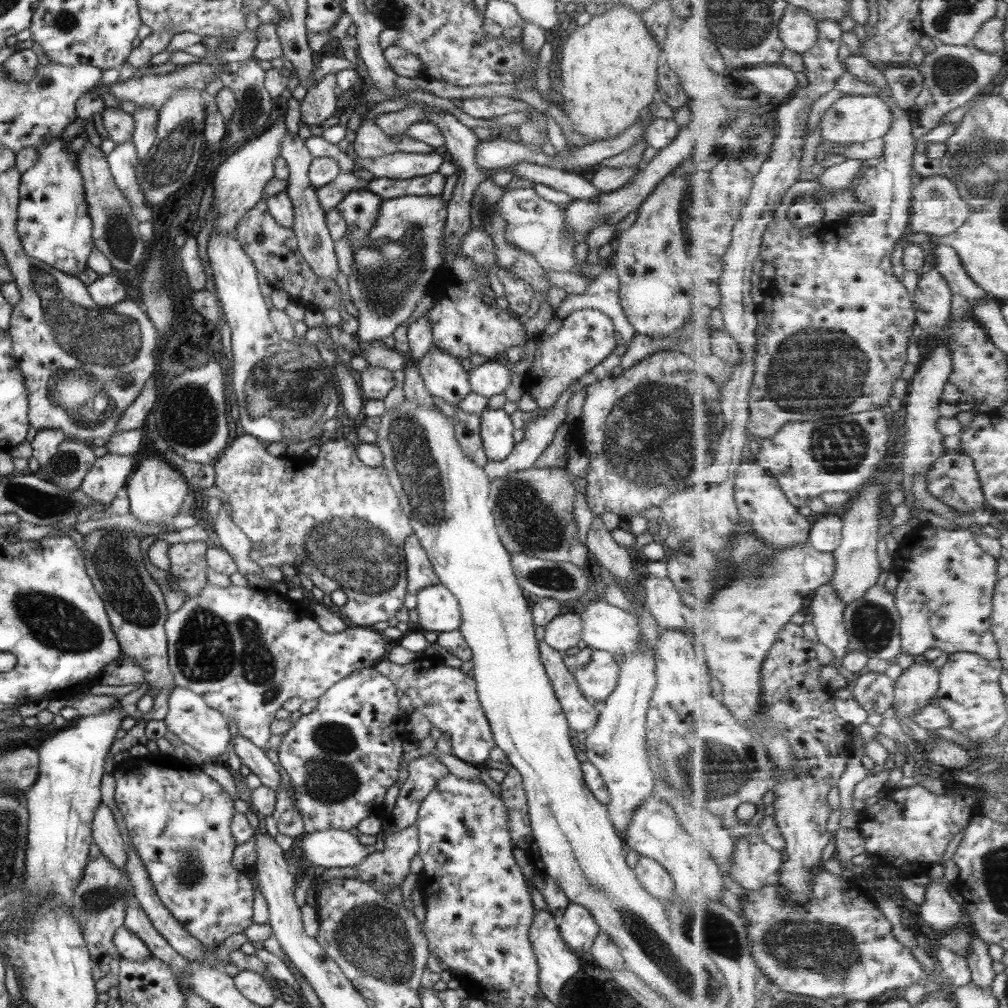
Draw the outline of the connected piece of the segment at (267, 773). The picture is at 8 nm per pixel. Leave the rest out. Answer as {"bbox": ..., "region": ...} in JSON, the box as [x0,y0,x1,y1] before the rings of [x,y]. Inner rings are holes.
{"bbox":[231,734,280,792],"region":[[[237,734],[231,742],[233,754],[240,760],[240,764],[246,766],[251,774],[259,777],[263,786],[270,788],[273,792],[280,781],[279,774],[275,771],[273,764],[265,755],[265,750],[257,748],[248,742],[243,736]]]}

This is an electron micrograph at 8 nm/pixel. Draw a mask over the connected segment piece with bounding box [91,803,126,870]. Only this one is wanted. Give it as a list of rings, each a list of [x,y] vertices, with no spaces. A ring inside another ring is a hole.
[[[100,803],[95,809],[92,820],[92,842],[113,866],[124,870],[126,847],[124,846],[113,819],[106,805]]]

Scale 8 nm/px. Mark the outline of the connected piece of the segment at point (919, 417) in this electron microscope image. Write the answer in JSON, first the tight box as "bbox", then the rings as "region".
{"bbox":[902,322,954,483],"region":[[[949,322],[940,332],[935,336],[936,347],[933,349],[930,357],[919,363],[917,370],[911,379],[908,381],[907,394],[904,398],[903,404],[906,408],[905,424],[906,424],[906,443],[903,449],[902,472],[911,475],[921,475],[928,483],[927,475],[929,471],[933,470],[933,464],[937,464],[937,460],[947,456],[951,452],[943,446],[943,434],[935,428],[937,426],[937,416],[940,412],[941,396],[945,390],[945,384],[949,382],[954,364],[950,353],[950,346],[948,345],[949,336]]]}

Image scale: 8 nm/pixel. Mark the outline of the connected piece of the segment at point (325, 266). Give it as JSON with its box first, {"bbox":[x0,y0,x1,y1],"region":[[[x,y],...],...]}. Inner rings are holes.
{"bbox":[278,131,337,285],"region":[[[285,131],[278,144],[278,156],[283,158],[288,168],[286,189],[284,193],[289,197],[293,209],[293,222],[290,229],[294,232],[296,245],[301,257],[309,268],[321,279],[331,281],[335,285],[337,274],[337,260],[334,253],[333,241],[328,233],[325,213],[318,203],[314,186],[308,179],[308,166],[312,156],[304,145],[304,140],[289,131]]]}

